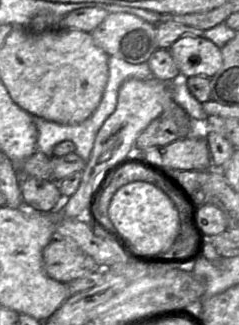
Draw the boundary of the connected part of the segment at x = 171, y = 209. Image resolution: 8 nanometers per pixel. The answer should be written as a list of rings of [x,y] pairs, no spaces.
[[[135,181],[120,187],[110,201],[108,215],[114,230],[141,254],[167,252],[180,233],[180,216],[176,206],[161,189],[148,182]]]

